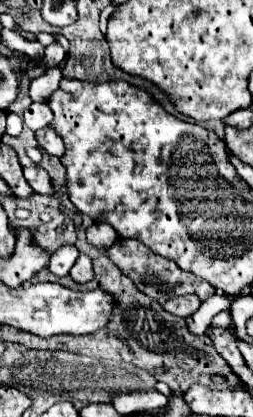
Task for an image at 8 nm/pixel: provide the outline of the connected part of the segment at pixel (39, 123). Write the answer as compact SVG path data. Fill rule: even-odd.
M31 103L29 109L23 115L25 125L29 129L33 129L33 131L51 125L51 119L53 119L53 113L51 113L51 109L49 109L47 103Z

